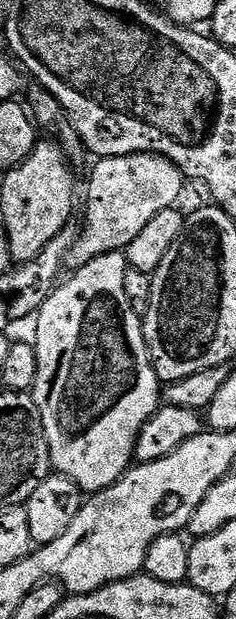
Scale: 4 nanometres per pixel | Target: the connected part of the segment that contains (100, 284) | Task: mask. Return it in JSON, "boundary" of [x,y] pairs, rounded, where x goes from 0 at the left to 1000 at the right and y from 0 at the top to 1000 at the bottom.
{"boundary":[[[525,407],[411,415],[322,436],[297,454],[263,452],[148,507],[157,604],[131,640],[148,658],[165,658],[165,670],[182,670],[208,750],[309,775],[360,800],[466,790],[547,763],[572,745],[589,703],[691,653],[691,617],[665,609],[614,553],[602,507],[568,502],[555,483],[538,483],[534,433]]]}

